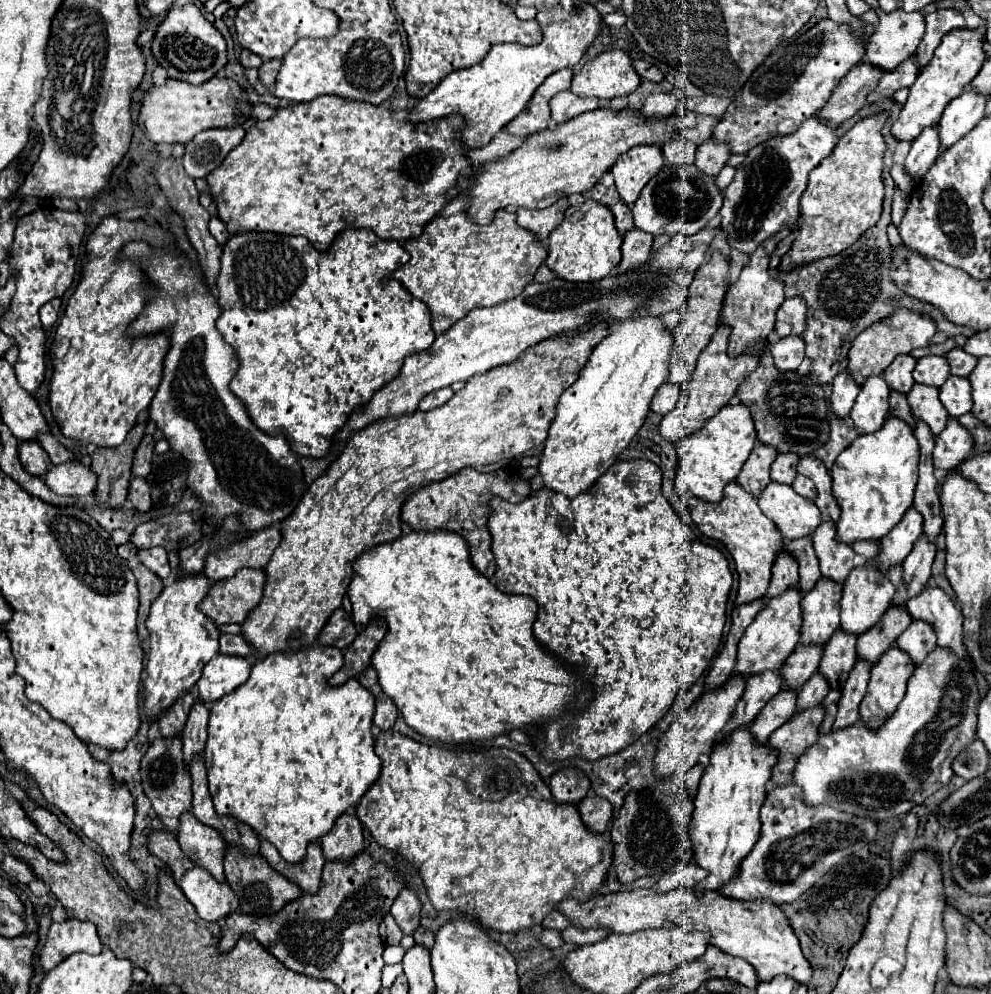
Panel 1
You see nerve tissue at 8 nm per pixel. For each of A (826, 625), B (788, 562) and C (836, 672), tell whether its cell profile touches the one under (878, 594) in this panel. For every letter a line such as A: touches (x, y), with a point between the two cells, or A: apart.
A: touches (839, 605)
B: apart
C: touches (848, 632)

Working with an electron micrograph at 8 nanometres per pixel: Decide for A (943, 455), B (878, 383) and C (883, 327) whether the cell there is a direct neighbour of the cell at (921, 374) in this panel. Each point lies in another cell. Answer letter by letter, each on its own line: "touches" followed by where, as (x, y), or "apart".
A: apart
B: apart
C: touches (931, 354)

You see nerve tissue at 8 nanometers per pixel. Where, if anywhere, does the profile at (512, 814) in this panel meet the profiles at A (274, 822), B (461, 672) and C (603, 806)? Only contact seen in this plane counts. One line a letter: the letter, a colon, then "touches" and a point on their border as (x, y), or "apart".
A: touches (380, 769)
B: touches (452, 746)
C: touches (584, 821)

